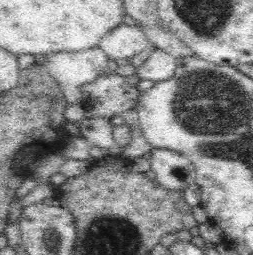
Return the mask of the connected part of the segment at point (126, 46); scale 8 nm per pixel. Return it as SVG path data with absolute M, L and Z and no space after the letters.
M121 24L113 32L109 32L101 42L99 48L115 62L125 64L137 54L143 54L149 46L149 38L137 28Z

